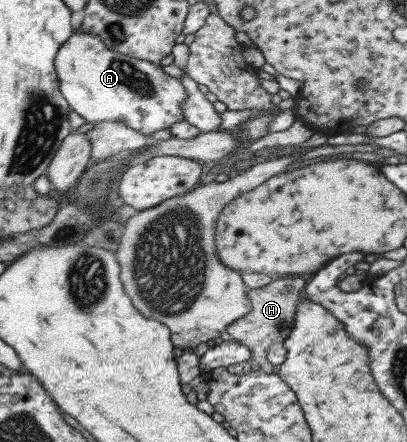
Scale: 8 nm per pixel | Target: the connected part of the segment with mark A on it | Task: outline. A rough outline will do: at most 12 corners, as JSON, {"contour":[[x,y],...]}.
{"contour":[[73,31],[53,58],[85,122],[143,136],[183,120],[158,64]]}

